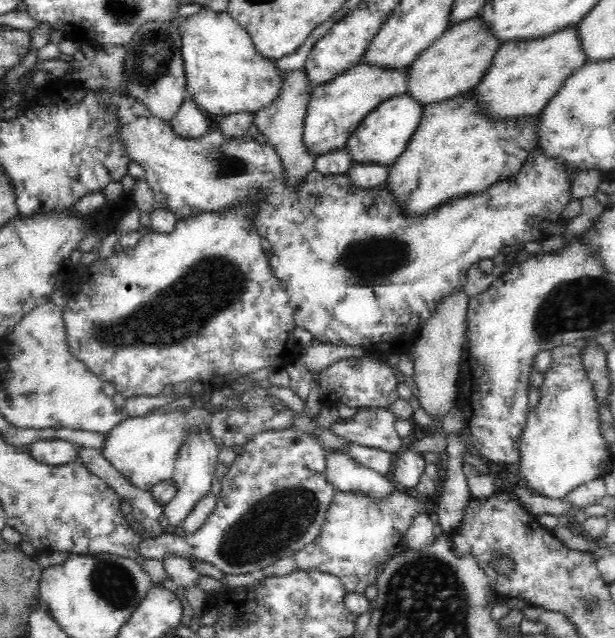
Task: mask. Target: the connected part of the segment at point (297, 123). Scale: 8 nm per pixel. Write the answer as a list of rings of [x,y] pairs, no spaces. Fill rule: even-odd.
[[[303,68],[285,72],[282,74],[281,87],[274,100],[254,113],[253,123],[266,136],[267,144],[276,150],[284,169],[284,181],[290,192],[300,191],[307,177],[315,170],[315,160],[306,153],[302,145],[303,120],[312,89],[313,86]]]

